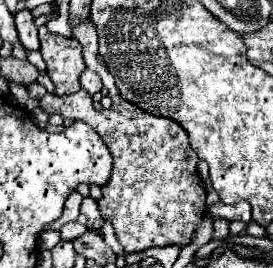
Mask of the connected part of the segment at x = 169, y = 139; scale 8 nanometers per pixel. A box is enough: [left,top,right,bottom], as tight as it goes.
[39,18,205,252]

